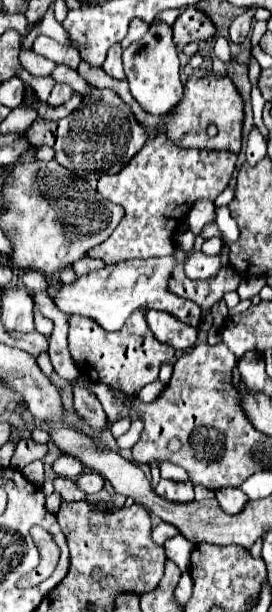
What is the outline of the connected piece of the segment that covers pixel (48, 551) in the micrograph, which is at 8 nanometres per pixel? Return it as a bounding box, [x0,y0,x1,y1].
[19,526,60,587]

